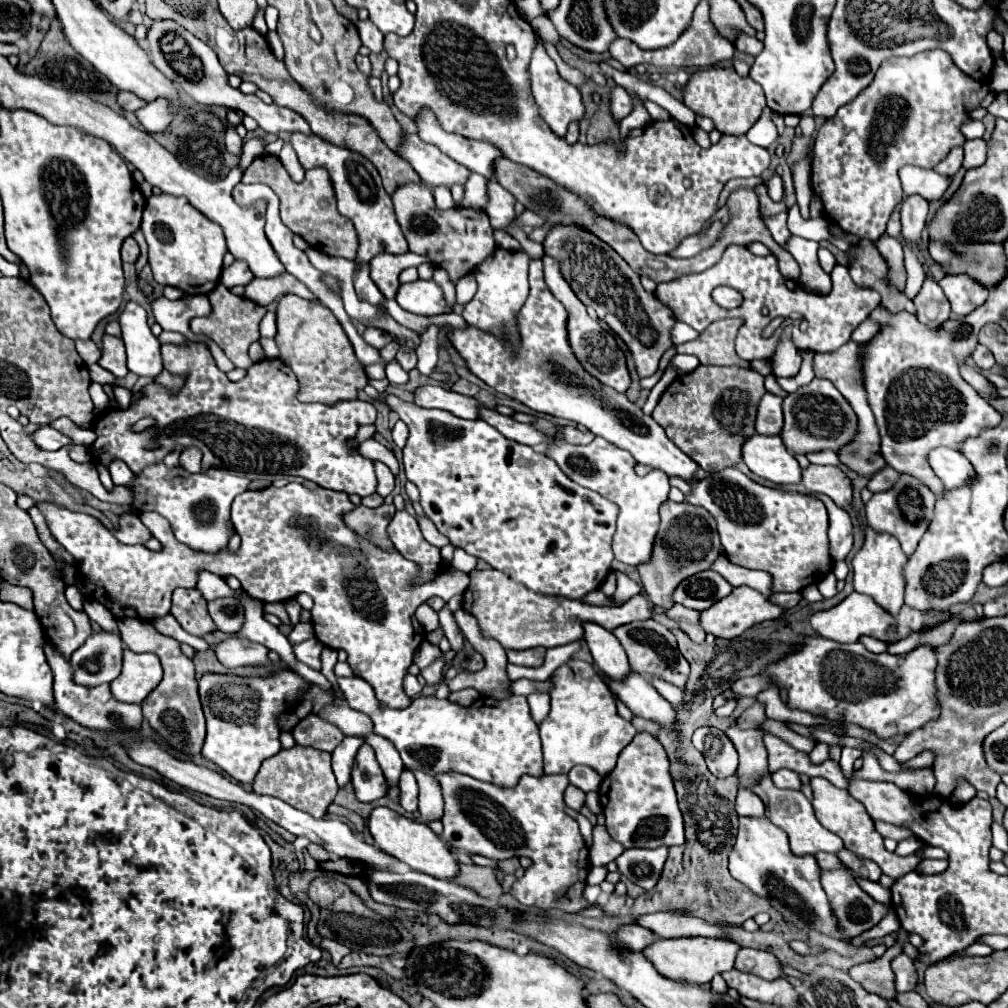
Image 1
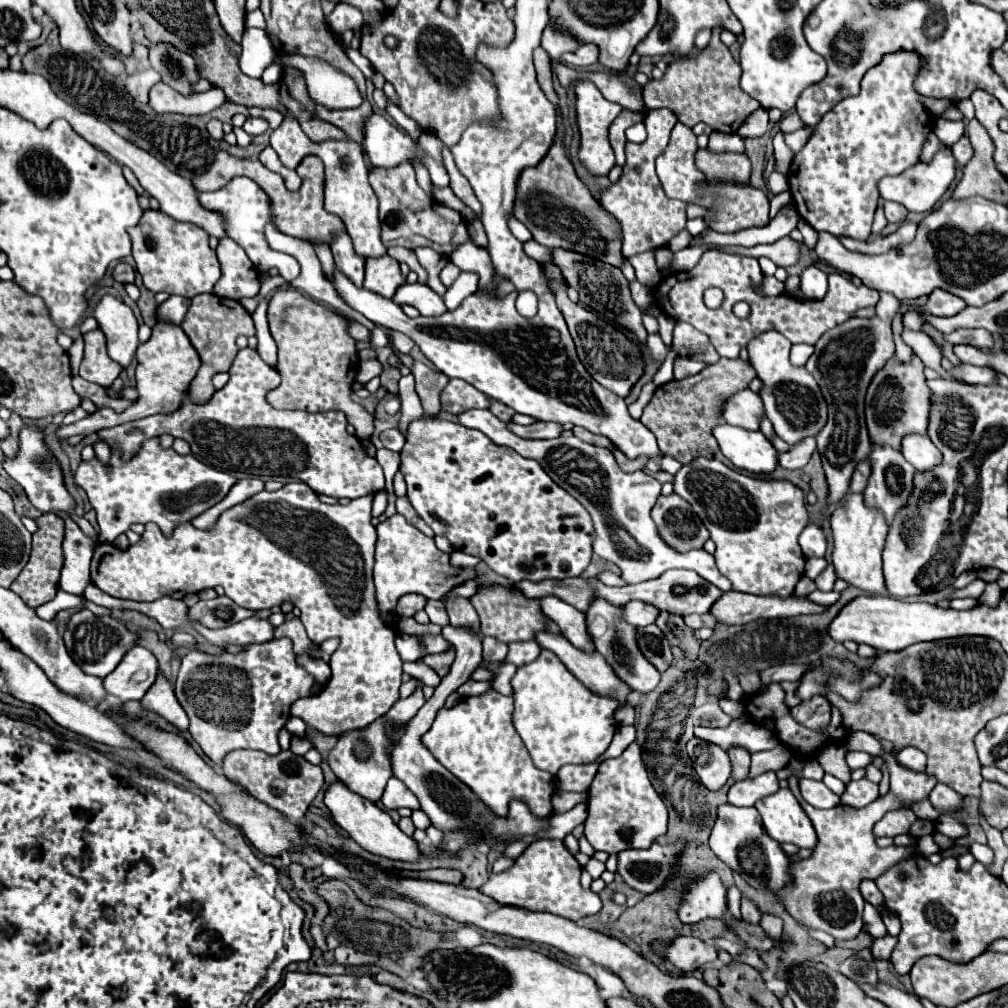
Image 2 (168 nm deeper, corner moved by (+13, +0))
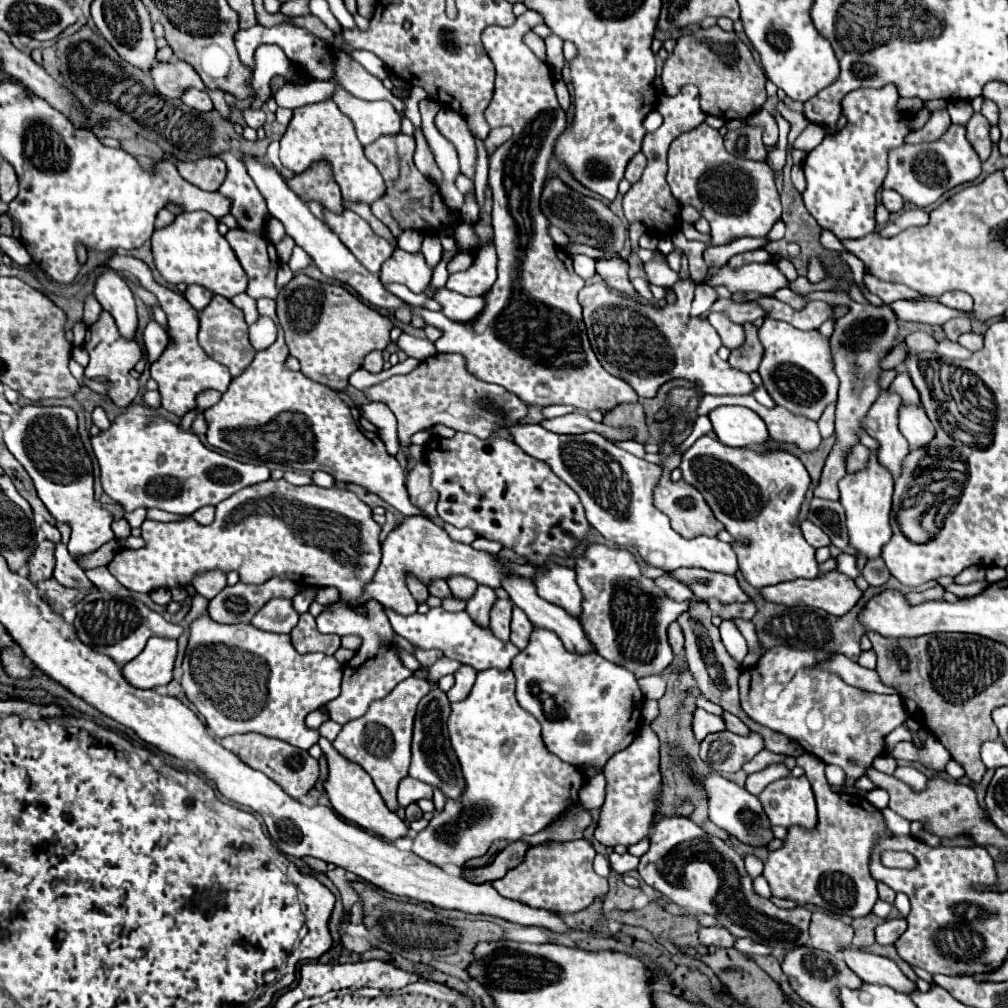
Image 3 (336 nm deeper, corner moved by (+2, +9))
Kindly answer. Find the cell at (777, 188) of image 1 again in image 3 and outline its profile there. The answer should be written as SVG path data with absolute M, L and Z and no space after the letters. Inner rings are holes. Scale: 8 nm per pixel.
M783 101L778 102L779 113L790 123L791 129L788 134L788 143L793 144L795 139L810 123L803 113L791 111Z

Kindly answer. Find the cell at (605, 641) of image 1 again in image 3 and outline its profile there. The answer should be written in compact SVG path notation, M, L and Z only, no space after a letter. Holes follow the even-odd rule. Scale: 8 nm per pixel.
M548 561L544 567L548 571L538 573L538 579L534 579L538 595L566 609L568 615L578 617L582 613L582 593L580 593L580 587L576 585L574 569L562 567L552 561Z

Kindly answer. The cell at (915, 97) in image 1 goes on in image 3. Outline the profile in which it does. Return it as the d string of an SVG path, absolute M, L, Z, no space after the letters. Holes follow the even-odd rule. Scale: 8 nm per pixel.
M892 83L880 89L850 91L842 99L842 115L848 119L846 127L834 135L826 135L804 159L804 205L818 225L830 229L838 239L860 239L876 229L876 193L886 177L888 153L902 147L906 135L912 131L912 117L898 109L898 101L898 89Z

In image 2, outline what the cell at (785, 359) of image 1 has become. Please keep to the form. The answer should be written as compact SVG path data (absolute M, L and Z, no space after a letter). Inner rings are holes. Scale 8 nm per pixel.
M775 330L763 332L747 344L749 360L757 370L757 378L763 382L759 396L763 400L765 416L771 420L775 434L789 446L807 436L817 436L827 422L827 402L821 394L821 388L803 366L793 366L789 362L791 346L793 344Z

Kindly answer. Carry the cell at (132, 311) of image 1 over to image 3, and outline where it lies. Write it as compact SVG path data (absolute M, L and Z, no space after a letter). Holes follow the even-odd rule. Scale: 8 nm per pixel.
M102 273L96 279L94 297L100 301L102 309L106 309L124 339L134 339L138 331L138 313L136 313L136 301L130 291L130 287L124 283L124 279L116 273Z

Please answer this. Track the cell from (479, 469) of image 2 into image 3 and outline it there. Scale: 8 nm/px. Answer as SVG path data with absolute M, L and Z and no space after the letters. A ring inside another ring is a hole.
M456 433L452 439L432 437L432 441L424 447L424 461L432 471L430 485L440 495L438 515L442 521L452 523L458 529L468 527L484 539L500 541L502 547L512 549L532 565L544 565L552 557L568 559L590 531L590 523L576 491L558 479L546 463L530 459L530 455L526 455L526 451L510 439L498 435L494 435L494 439L478 439L470 433Z

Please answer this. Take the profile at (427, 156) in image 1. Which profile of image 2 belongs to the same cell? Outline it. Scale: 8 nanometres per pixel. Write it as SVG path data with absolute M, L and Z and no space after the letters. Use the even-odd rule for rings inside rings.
M373 112L365 120L363 134L365 134L363 148L373 166L393 168L403 160L417 158L413 140L377 112Z

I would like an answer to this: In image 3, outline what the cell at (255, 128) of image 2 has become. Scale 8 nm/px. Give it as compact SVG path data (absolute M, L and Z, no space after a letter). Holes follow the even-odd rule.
M246 108L243 110L243 117L246 125L250 125L250 127L254 127L254 129L262 127L262 125L264 125L264 121L266 121L264 111L254 111L254 109L251 108Z

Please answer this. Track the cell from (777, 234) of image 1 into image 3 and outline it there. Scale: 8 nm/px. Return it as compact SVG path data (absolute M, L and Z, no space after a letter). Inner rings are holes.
M708 123L680 133L668 151L668 185L672 195L682 205L694 205L702 217L710 223L710 243L672 239L674 247L684 249L690 263L690 277L694 283L702 283L708 271L708 265L702 259L702 253L708 245L724 245L734 237L764 237L772 225L780 219L782 207L780 197L774 185L774 173L768 163L748 161L734 157L724 149L722 137ZM738 179L748 179L738 187Z

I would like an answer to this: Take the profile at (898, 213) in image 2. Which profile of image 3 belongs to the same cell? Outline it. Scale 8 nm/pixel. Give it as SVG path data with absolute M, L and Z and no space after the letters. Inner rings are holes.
M882 189L882 203L886 205L886 209L888 209L890 213L902 211L902 207L904 207L904 199L902 199L898 193L888 191L888 189Z

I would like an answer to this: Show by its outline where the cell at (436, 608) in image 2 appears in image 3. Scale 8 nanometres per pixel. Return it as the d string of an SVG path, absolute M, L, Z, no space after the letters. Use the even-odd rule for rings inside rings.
M434 581L434 583L428 587L428 591L430 591L430 595L434 595L434 597L438 597L438 599L450 599L450 597L452 597L452 591L450 591L450 587L446 585L446 581Z

